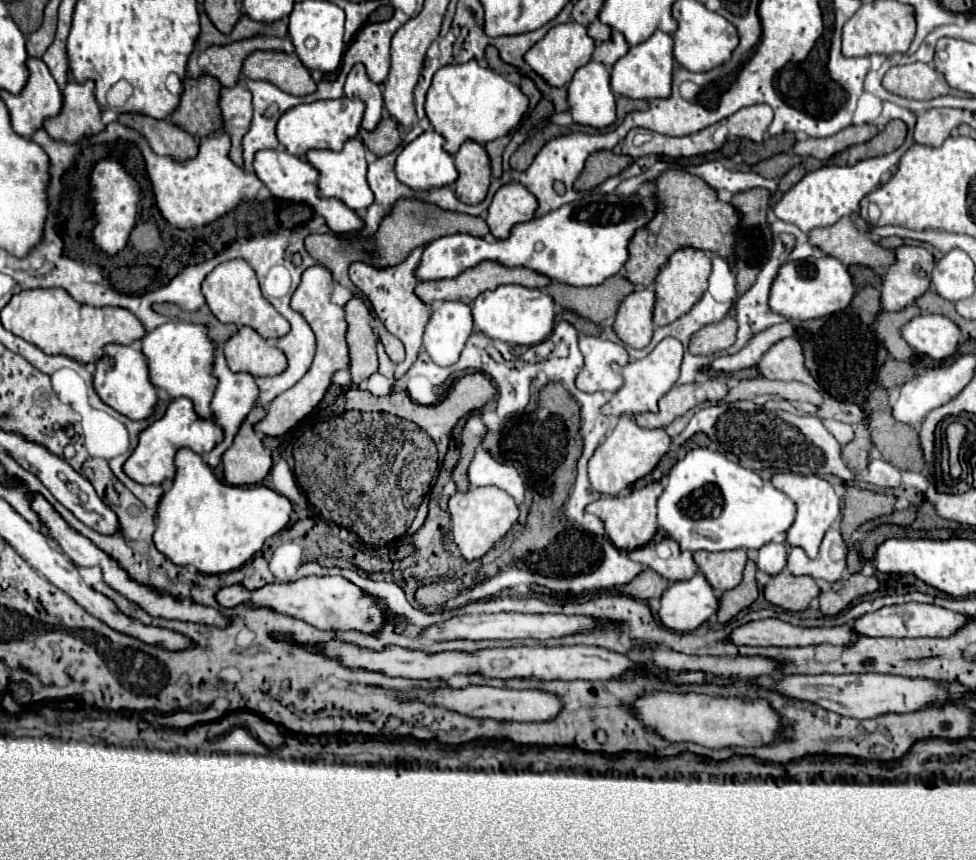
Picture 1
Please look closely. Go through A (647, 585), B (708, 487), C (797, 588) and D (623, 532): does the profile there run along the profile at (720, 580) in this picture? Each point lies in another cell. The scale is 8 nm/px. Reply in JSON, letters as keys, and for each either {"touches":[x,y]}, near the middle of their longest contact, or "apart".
{"A":"apart","B":{"touches":[722,551]},"C":"apart","D":"apart"}

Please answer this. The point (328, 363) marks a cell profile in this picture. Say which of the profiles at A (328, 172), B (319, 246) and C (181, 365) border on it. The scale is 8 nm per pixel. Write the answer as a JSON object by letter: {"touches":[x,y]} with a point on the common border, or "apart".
{"A":"apart","B":{"touches":[327,269]},"C":"apart"}

